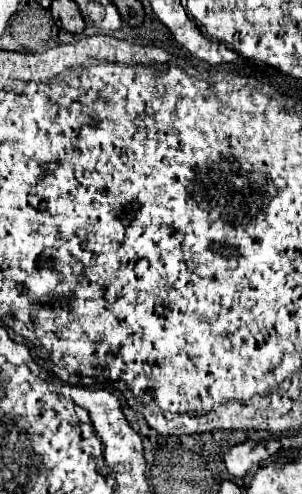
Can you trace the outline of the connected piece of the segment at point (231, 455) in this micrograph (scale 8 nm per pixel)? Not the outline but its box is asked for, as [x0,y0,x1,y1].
[225,441,269,477]

